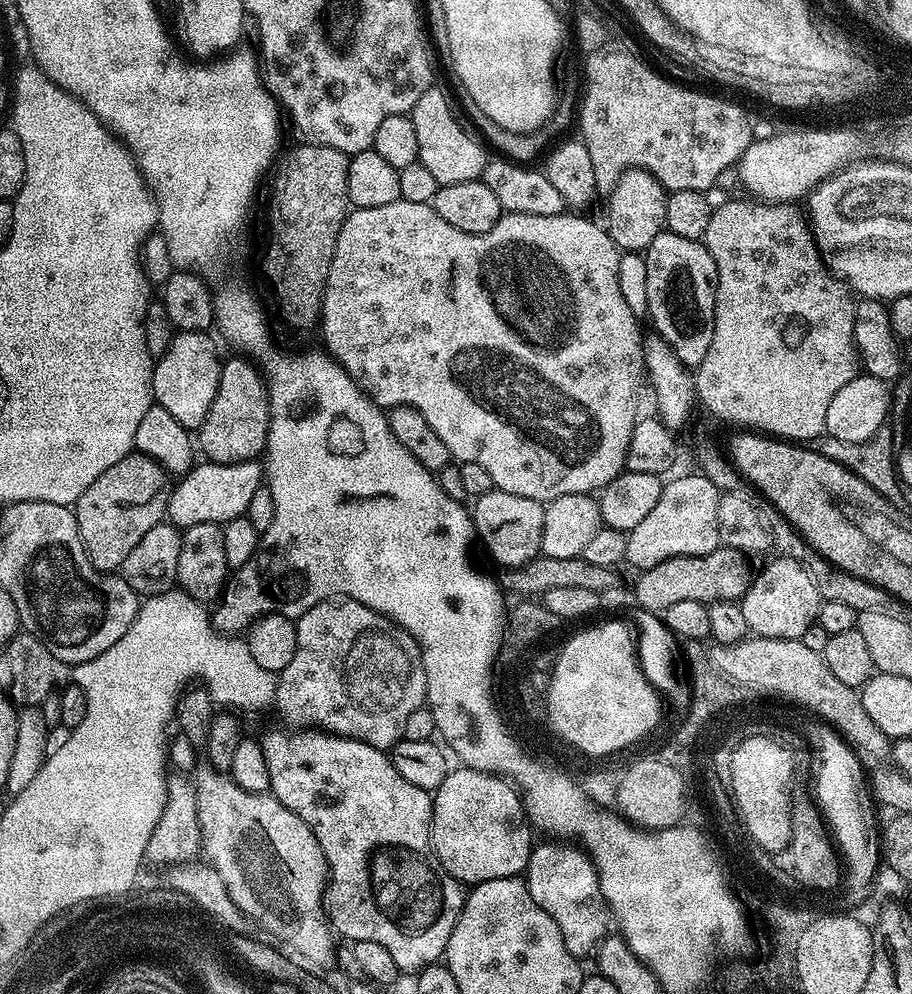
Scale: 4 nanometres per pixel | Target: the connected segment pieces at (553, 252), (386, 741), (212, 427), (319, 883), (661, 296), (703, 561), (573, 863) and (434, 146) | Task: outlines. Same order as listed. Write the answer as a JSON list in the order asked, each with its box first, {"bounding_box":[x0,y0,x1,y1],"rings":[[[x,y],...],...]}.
[{"bounding_box":[318,199,645,502],"rings":[[[398,199],[389,202],[386,206],[352,208],[347,218],[344,219],[342,230],[336,239],[334,258],[330,262],[330,270],[324,287],[324,302],[320,305],[318,328],[324,331],[325,345],[323,344],[323,347],[328,355],[334,356],[338,363],[348,371],[350,378],[357,384],[360,391],[367,394],[379,408],[387,410],[399,404],[408,404],[411,408],[417,408],[422,414],[422,418],[426,418],[426,422],[430,422],[434,434],[438,434],[438,438],[442,438],[442,442],[446,442],[452,457],[460,462],[478,462],[478,466],[486,466],[493,485],[499,491],[518,494],[541,502],[553,500],[562,494],[595,493],[597,490],[606,487],[615,476],[625,471],[630,434],[634,430],[638,419],[636,395],[640,392],[640,380],[642,384],[645,370],[642,331],[640,332],[639,326],[636,325],[638,316],[631,312],[625,299],[622,298],[621,287],[618,286],[618,258],[621,249],[617,248],[615,242],[609,238],[607,227],[600,225],[599,228],[594,221],[587,220],[584,216],[587,215],[572,214],[569,220],[564,220],[565,218],[545,218],[542,214],[514,214],[509,212],[501,215],[499,222],[490,231],[482,234],[470,234],[450,226],[450,222],[446,222],[446,218],[438,218],[438,214],[433,210],[431,204],[423,204],[422,202],[406,202]]]},{"bounding_box":[275,598,428,749],"rings":[[[333,598],[318,602],[310,610],[303,612],[295,621],[296,625],[296,649],[294,658],[290,658],[290,666],[286,666],[278,674],[276,682],[276,703],[275,711],[280,711],[280,716],[288,724],[293,724],[296,730],[323,730],[334,736],[346,736],[349,740],[361,740],[375,748],[391,749],[403,737],[406,718],[414,714],[414,710],[425,707],[428,691],[426,690],[426,674],[420,665],[419,655],[414,654],[413,649],[407,648],[404,644],[399,644],[396,639],[402,636],[401,629],[397,628],[388,617],[362,606],[362,602],[345,600],[343,598]]]},{"bounding_box":[198,359,268,464],"rings":[[[225,359],[220,365],[218,394],[210,406],[210,414],[198,429],[198,448],[213,464],[241,464],[256,460],[268,444],[268,386],[261,369],[251,359]]]},{"bounding_box":[190,758,338,970],"rings":[[[206,758],[197,759],[190,779],[195,786],[203,855],[221,875],[223,885],[240,913],[274,936],[275,941],[284,942],[284,946],[305,963],[320,970],[335,966],[338,946],[334,944],[334,930],[326,911],[328,863],[314,832],[300,815],[283,806],[271,793],[242,790],[229,775],[217,771]]]},{"bounding_box":[642,230,716,370],"rings":[[[661,230],[654,238],[654,242],[650,242],[650,246],[644,249],[642,255],[646,264],[647,315],[652,316],[652,324],[656,327],[653,328],[655,335],[662,337],[672,347],[674,354],[684,363],[685,368],[694,370],[700,365],[702,358],[706,358],[706,350],[710,350],[710,338],[714,338],[714,306],[716,305],[716,267],[714,266],[714,258],[710,258],[710,250],[700,240],[682,238],[682,234],[674,234],[667,230]]]},{"bounding_box":[634,545,754,613],"rings":[[[724,545],[702,556],[675,556],[667,559],[639,573],[640,578],[634,588],[635,603],[641,608],[659,613],[674,606],[674,602],[700,601],[709,606],[722,601],[738,602],[752,584],[754,570],[750,568],[748,560],[749,557],[739,549]]]},{"bounding_box":[526,842,610,957],"rings":[[[564,842],[544,843],[548,844],[537,843],[528,859],[526,883],[530,898],[554,918],[558,930],[562,930],[562,942],[566,942],[566,950],[570,950],[572,956],[591,957],[610,932],[608,903],[604,901],[596,868],[577,847]]]},{"bounding_box":[410,86,490,186],"rings":[[[439,86],[426,89],[418,98],[418,102],[414,102],[410,115],[414,122],[414,130],[418,134],[418,154],[420,155],[418,163],[426,166],[426,170],[434,174],[439,184],[443,186],[470,182],[483,177],[484,167],[488,165],[490,159],[489,153],[484,153],[485,145],[463,123],[460,125],[456,121],[457,113],[454,111],[453,101],[452,104],[448,101],[447,94]]]}]

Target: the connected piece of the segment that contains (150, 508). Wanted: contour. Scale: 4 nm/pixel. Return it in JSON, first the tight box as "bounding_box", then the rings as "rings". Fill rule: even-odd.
{"bounding_box":[74,450,170,573],"rings":[[[135,450],[122,462],[114,462],[106,474],[98,474],[74,505],[78,534],[92,565],[100,572],[115,573],[126,554],[165,519],[169,495],[170,473],[157,460]]]}

